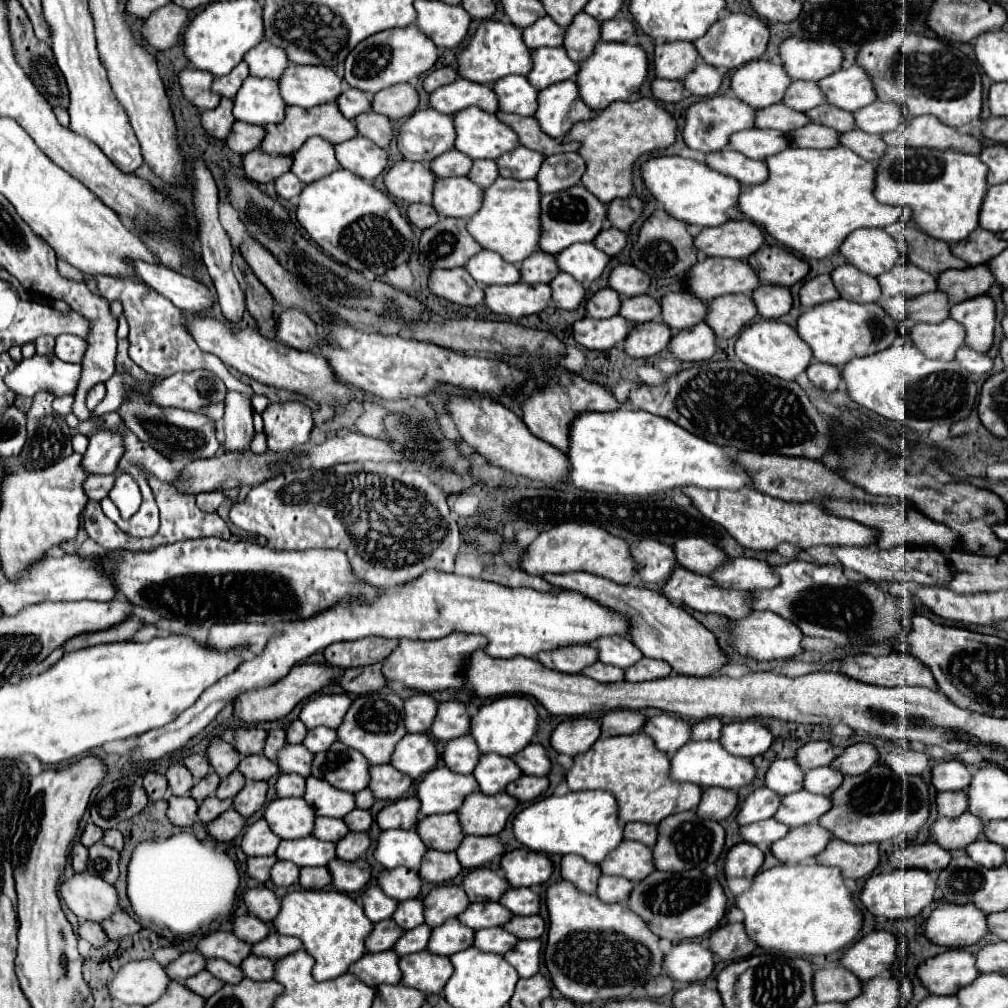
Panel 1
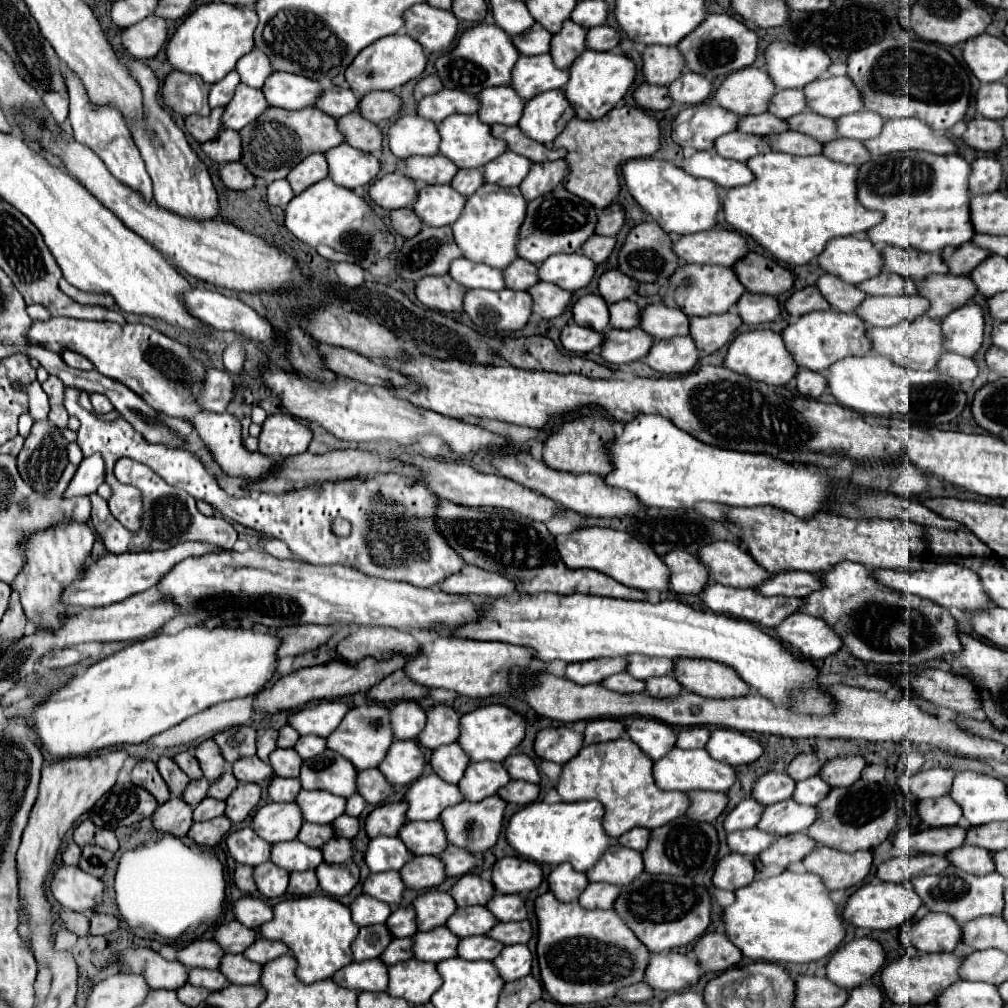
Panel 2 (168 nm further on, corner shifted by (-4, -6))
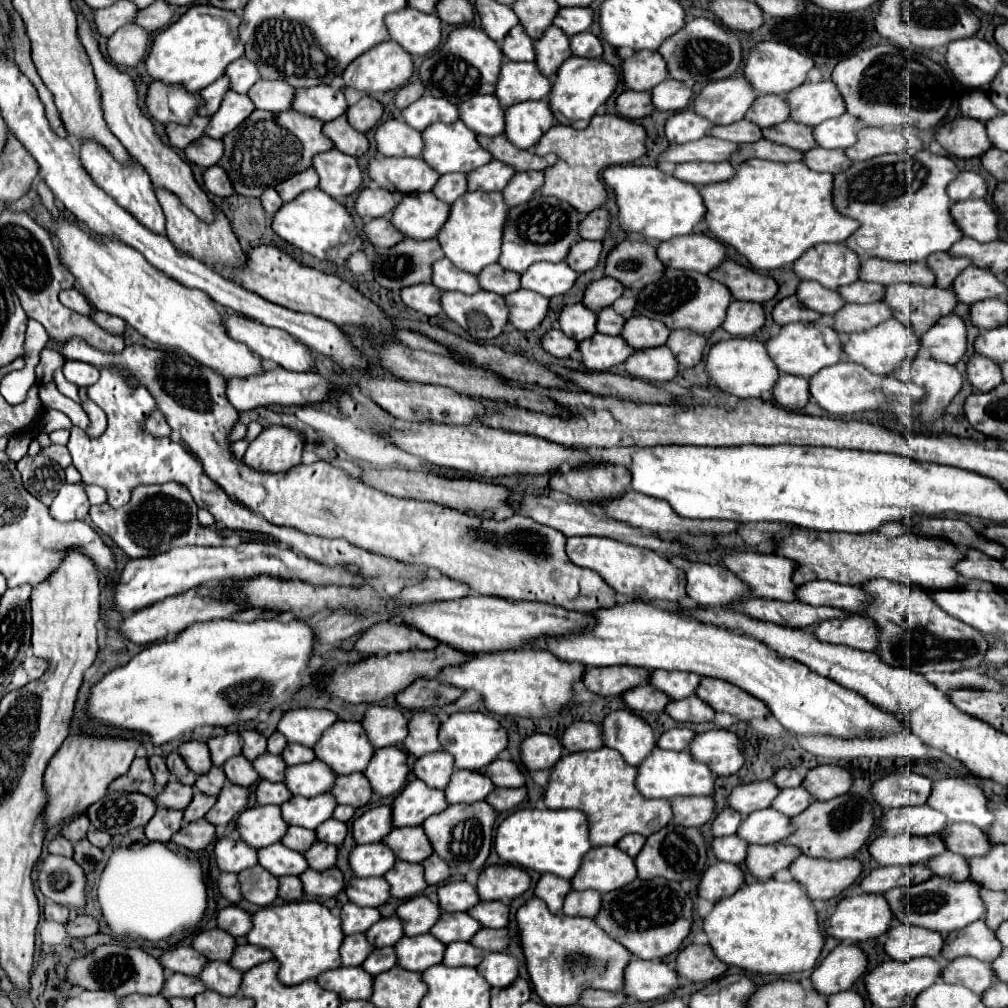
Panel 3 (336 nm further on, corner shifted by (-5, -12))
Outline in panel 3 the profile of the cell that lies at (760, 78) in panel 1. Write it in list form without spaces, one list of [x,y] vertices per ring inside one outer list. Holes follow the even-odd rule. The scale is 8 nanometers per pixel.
[[[728,77],[708,83],[694,99],[694,111],[716,125],[730,125],[744,119],[756,101],[756,91],[744,77]]]

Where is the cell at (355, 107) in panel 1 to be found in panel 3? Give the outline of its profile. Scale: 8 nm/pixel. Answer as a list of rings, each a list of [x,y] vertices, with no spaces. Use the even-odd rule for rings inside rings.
[[[322,85],[322,87],[300,89],[294,99],[294,109],[326,123],[344,115],[344,111],[348,109],[348,103],[340,89]]]

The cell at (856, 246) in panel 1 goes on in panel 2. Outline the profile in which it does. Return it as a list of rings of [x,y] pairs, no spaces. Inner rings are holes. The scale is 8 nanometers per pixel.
[[[835,237],[827,241],[821,255],[817,255],[817,265],[845,283],[861,283],[879,275],[883,259],[877,247],[865,237]]]

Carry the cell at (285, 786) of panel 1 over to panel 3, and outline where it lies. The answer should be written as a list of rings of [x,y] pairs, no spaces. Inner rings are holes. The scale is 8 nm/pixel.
[[[260,781],[256,789],[256,801],[260,805],[282,805],[288,799],[292,799],[292,793],[284,783],[272,783],[272,781]]]

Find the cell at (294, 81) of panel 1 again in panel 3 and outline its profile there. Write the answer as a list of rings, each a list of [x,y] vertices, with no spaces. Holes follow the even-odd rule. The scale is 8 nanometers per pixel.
[[[260,79],[250,91],[248,97],[254,101],[256,109],[280,113],[292,109],[292,95],[296,95],[294,87],[288,87],[284,81],[266,81]]]

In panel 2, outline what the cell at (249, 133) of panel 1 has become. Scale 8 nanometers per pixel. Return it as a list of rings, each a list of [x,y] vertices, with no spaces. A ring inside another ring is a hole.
[[[221,129],[221,133],[217,133],[217,137],[213,141],[203,143],[201,149],[215,163],[239,161],[239,153],[241,153],[239,133],[231,131],[231,129]]]

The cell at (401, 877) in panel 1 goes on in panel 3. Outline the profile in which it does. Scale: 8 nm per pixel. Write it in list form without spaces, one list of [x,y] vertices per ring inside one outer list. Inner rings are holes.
[[[352,879],[346,885],[346,895],[360,907],[380,907],[390,899],[390,883],[380,879]]]

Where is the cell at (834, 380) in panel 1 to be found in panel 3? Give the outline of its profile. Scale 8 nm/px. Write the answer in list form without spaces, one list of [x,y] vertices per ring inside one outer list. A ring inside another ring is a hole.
[[[780,375],[774,385],[774,399],[788,411],[802,411],[810,401],[808,381],[798,375]]]

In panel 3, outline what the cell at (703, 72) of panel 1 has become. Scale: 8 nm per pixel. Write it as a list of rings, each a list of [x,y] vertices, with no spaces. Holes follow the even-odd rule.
[[[666,79],[652,89],[652,103],[660,111],[682,111],[692,99],[694,91],[676,79]]]

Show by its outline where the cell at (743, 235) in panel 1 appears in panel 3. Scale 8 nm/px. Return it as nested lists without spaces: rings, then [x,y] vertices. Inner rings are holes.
[[[702,233],[682,235],[658,245],[658,257],[666,267],[708,273],[726,259],[726,247]]]

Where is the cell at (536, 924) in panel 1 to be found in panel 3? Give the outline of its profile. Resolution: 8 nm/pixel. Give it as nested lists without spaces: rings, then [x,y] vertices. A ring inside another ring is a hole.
[[[480,929],[470,943],[484,951],[506,951],[510,945],[510,933],[508,929]]]

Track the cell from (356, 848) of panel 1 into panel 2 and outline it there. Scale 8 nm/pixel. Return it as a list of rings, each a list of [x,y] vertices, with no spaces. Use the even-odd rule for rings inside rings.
[[[333,837],[321,847],[321,853],[323,853],[325,863],[345,863],[351,859],[351,853],[353,853],[351,841],[343,837]]]

